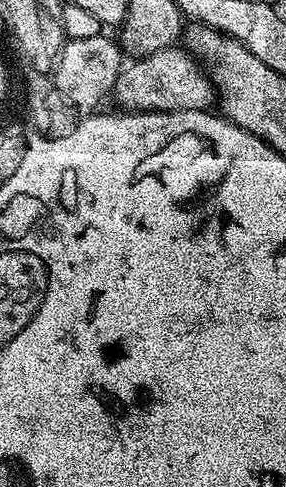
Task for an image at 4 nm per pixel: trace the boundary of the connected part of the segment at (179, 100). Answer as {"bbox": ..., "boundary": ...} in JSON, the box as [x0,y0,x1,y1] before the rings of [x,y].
{"bbox":[113,46,217,111],"boundary":[[[182,46],[162,47],[157,53],[132,58],[116,79],[113,100],[116,108],[132,111],[206,111],[217,103],[211,77],[198,59]]]}

